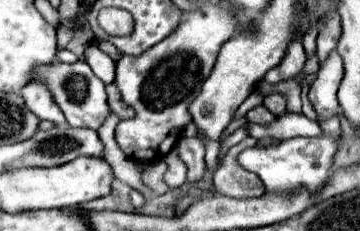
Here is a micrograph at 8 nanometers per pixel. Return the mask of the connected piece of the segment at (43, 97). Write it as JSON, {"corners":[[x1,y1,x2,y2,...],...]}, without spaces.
{"corners":[[30,82,22,88,20,94,22,94,26,106,30,108,30,112,34,112,34,116,44,118,48,122,54,122,56,126,66,124,66,118,62,116,60,108,54,104,54,100,52,100,52,96,44,84]]}

